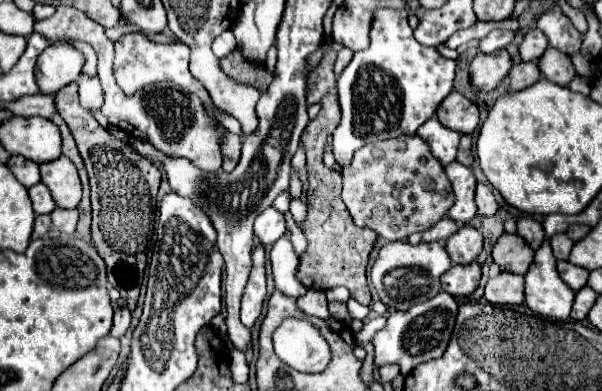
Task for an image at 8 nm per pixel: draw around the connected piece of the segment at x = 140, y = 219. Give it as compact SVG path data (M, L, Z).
M72 82L54 94L56 110L68 124L92 186L92 246L108 268L108 282L116 288L130 308L136 308L140 284L146 268L146 246L156 218L156 194L160 170L128 142L116 140L102 128L78 102L78 86Z

